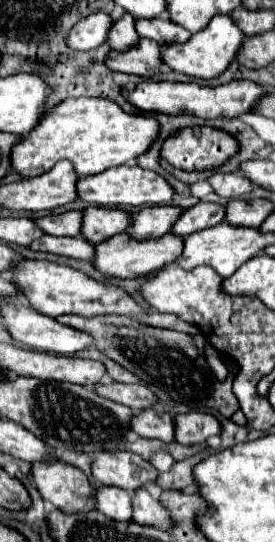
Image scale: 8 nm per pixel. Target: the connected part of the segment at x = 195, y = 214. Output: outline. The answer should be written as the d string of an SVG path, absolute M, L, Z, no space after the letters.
M197 203L181 213L181 217L173 223L171 233L187 237L205 227L213 227L221 223L225 217L225 207L217 203Z

